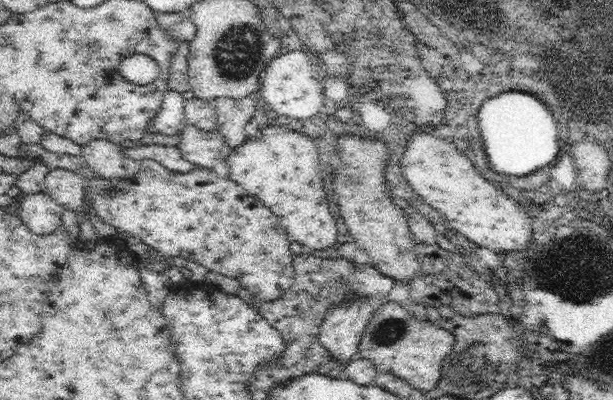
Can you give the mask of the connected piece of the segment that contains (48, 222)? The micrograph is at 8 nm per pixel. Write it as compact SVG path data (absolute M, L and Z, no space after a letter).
M47 192L24 194L16 207L28 229L39 235L49 235L61 228L64 208Z

